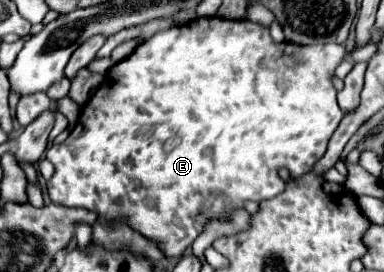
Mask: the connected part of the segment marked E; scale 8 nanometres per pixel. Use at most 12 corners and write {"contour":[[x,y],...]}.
{"contour":[[197,18],[113,64],[49,198],[181,256],[325,154],[341,44]]}

